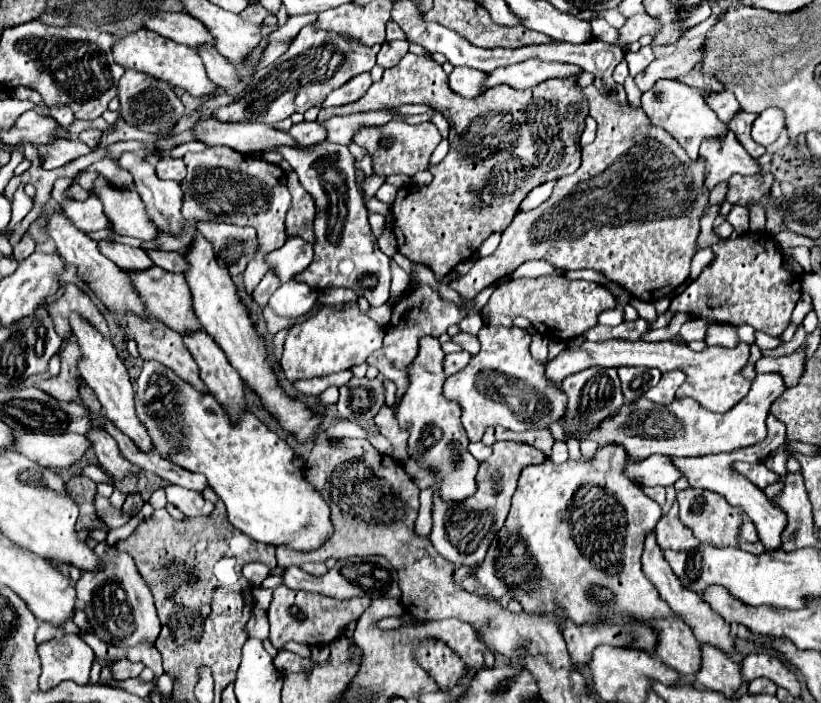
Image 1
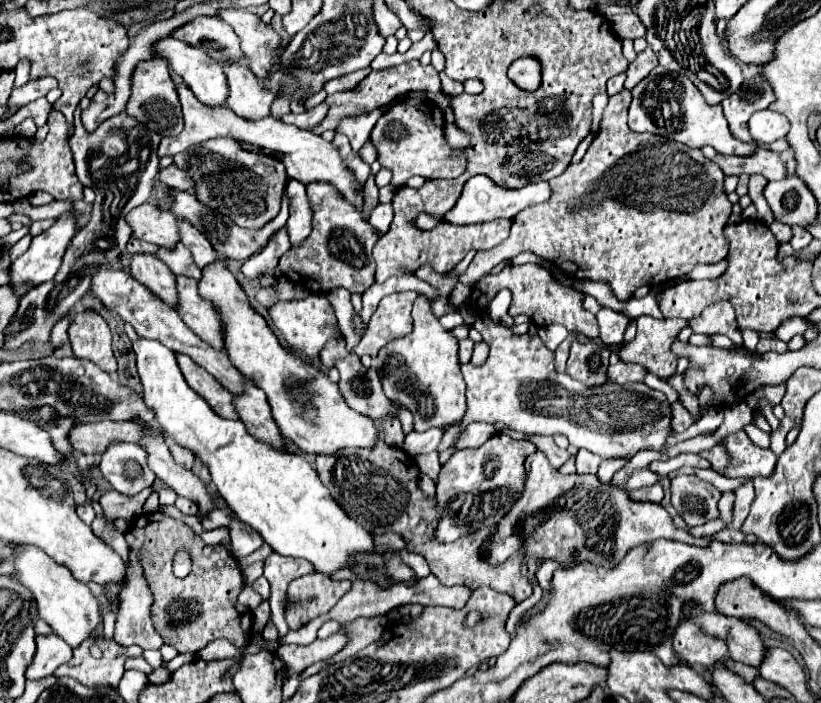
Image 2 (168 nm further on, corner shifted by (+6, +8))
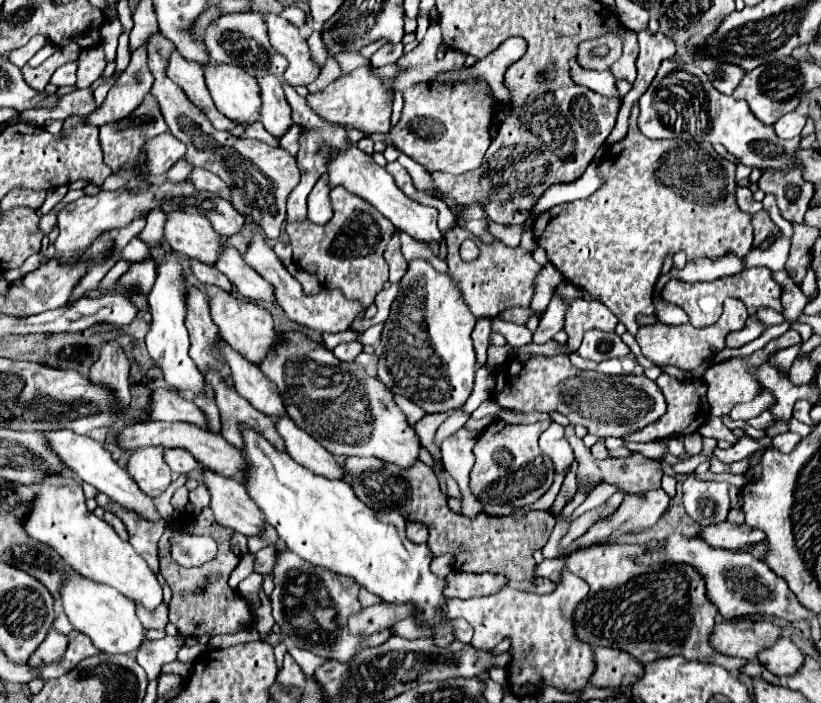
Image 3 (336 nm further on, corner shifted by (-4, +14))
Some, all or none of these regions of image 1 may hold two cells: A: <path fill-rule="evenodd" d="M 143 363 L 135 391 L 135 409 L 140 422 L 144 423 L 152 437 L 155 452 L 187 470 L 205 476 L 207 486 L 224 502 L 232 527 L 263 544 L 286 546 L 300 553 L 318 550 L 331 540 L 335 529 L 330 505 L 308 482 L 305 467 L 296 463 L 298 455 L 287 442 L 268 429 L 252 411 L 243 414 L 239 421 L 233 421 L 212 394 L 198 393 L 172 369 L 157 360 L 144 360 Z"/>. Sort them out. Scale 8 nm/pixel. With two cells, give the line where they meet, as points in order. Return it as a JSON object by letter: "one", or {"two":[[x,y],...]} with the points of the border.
{"A":"one"}

